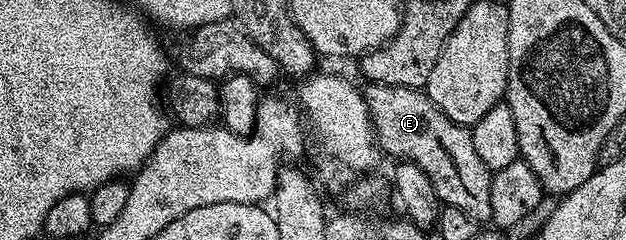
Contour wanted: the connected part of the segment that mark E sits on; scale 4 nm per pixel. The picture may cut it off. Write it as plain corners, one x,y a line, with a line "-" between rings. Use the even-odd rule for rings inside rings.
369,84
363,93
378,147
384,153
386,150
394,154
394,159
413,162
423,168
444,205
459,208
459,212
475,224
488,223
491,219
493,174
487,164
479,160
475,144
471,144
470,127
455,124
443,116
441,109
420,89

